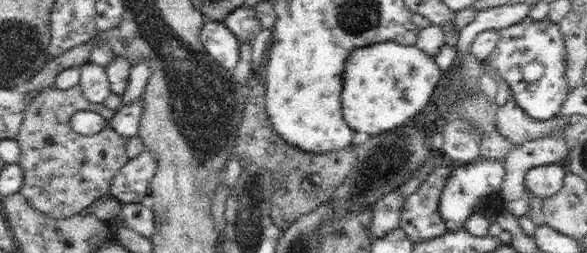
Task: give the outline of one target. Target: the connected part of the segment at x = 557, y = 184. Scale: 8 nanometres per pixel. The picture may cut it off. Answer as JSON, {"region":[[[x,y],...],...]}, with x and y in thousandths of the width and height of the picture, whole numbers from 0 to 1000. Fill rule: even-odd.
{"region":[[[961,644],[913,652],[896,684],[896,747],[925,791],[939,783],[959,743],[964,680]]]}

